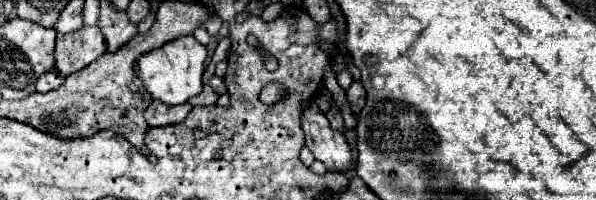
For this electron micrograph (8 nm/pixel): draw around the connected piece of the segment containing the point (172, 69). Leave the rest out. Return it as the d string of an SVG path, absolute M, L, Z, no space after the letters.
M181 36L173 42L167 42L165 46L159 46L157 50L139 56L135 70L143 86L155 100L161 100L165 104L183 104L201 92L205 58L207 48L203 44L199 44L193 36Z

